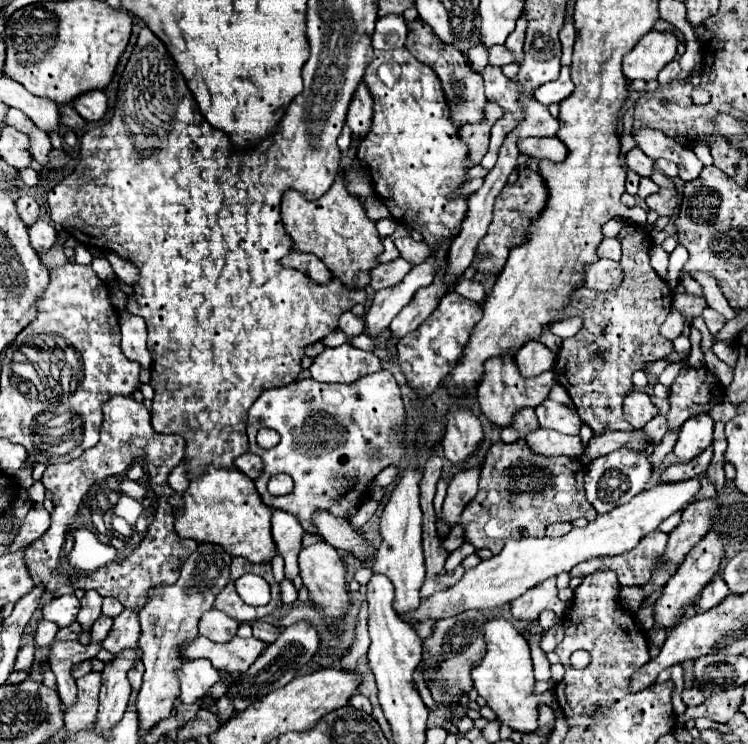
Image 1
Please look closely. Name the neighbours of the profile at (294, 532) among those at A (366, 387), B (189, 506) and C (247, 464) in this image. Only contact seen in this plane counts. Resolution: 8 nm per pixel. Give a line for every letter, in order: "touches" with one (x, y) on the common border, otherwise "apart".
A: touches (292, 515)
B: touches (271, 532)
C: apart

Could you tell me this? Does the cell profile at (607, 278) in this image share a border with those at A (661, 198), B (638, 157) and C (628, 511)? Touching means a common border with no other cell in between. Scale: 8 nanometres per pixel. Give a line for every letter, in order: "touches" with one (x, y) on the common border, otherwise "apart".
A: apart
B: apart
C: apart

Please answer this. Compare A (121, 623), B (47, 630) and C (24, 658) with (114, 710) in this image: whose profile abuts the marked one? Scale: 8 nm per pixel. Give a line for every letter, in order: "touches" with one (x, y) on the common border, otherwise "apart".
A: touches (127, 650)
B: apart
C: apart

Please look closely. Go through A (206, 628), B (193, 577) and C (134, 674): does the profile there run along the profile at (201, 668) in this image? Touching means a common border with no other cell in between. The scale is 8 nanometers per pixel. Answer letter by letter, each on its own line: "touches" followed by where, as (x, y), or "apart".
A: apart
B: touches (179, 679)
C: apart

